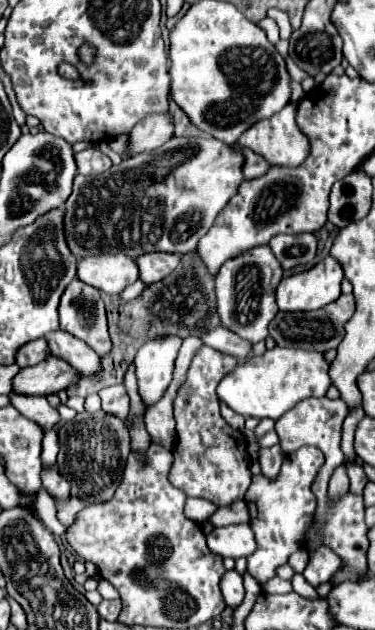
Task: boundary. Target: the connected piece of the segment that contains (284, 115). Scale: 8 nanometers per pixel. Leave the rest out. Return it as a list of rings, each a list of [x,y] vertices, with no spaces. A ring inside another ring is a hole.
[[[287,104],[281,110],[281,114],[275,114],[263,122],[255,122],[255,126],[251,126],[245,134],[241,134],[239,144],[261,154],[271,166],[301,166],[301,162],[305,162],[309,154],[309,138],[305,138],[305,134],[297,130],[295,114],[297,114],[297,106]]]

